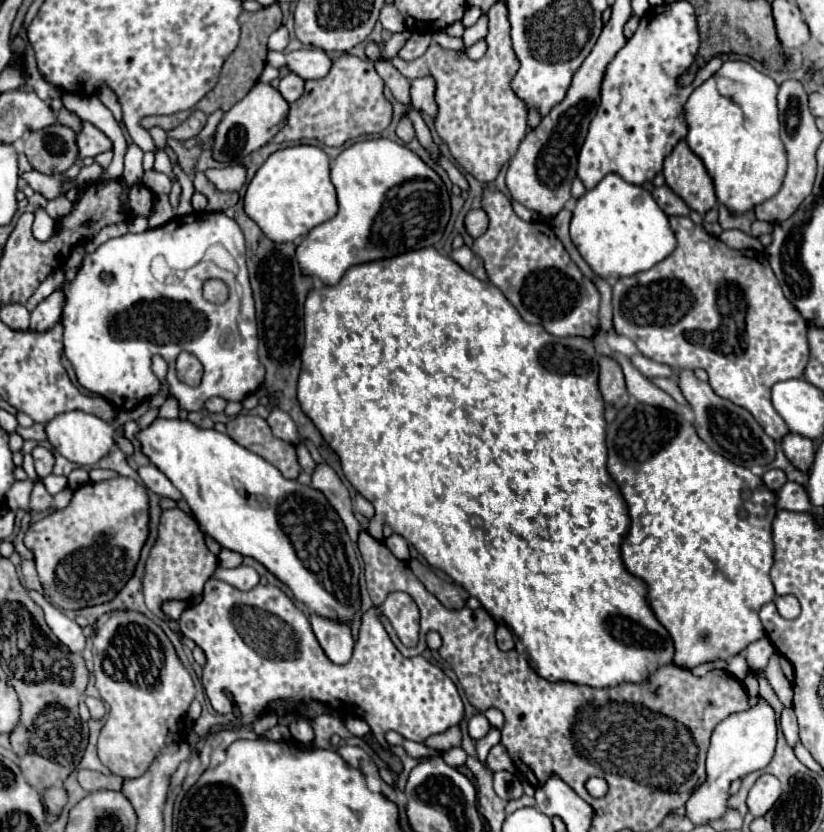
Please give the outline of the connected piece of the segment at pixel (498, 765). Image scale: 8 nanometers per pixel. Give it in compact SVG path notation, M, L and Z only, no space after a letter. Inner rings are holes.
M499 743L491 749L489 753L489 759L487 759L487 767L495 773L495 771L509 771L509 773L515 773L515 765L507 753L507 749Z

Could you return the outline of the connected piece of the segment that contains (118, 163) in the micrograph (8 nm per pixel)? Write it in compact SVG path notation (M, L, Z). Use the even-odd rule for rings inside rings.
M63 93L63 105L77 113L83 121L93 123L97 129L101 129L111 141L113 141L113 163L109 165L107 173L111 175L111 179L121 179L123 177L123 157L127 151L127 141L125 135L119 127L119 123L115 121L113 113L97 99L97 95L89 95L89 97L81 97L81 95L71 95L71 93Z

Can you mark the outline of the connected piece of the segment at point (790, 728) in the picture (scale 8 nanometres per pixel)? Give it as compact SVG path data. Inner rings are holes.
M783 709L781 713L781 719L779 719L779 725L781 725L781 731L785 735L785 741L789 747L795 747L795 743L799 741L799 725L795 721L795 713L793 709Z

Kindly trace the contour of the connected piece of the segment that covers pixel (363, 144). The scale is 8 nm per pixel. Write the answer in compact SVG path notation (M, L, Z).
M379 137L359 141L343 149L341 155L331 163L331 183L335 185L339 197L337 215L313 227L295 249L301 273L307 277L321 279L323 285L337 285L343 273L353 265L391 259L407 251L431 247L443 237L445 225L451 215L449 193L439 175L401 143Z

